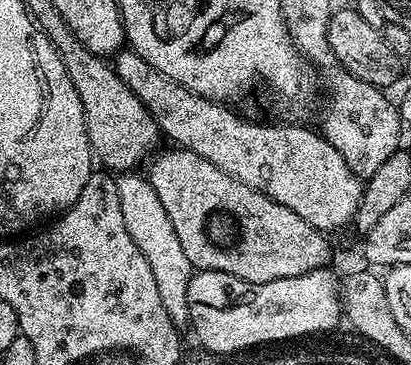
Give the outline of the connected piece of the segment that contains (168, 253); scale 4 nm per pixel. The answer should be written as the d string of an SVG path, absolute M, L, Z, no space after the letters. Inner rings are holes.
M123 172L115 178L117 196L121 196L121 216L125 220L125 228L129 236L133 236L133 244L141 248L141 256L149 260L149 268L153 272L153 280L157 280L157 293L161 296L161 304L165 304L165 312L169 312L171 321L176 327L183 328L189 322L189 280L193 267L189 256L181 248L181 240L177 240L177 232L169 221L161 200L157 200L157 192L153 192L151 183L139 172Z

